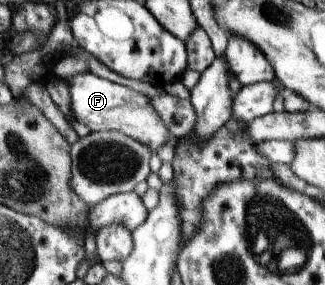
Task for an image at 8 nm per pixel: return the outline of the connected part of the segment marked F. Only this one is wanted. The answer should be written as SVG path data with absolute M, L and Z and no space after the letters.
M91 73L75 74L66 81L71 92L70 114L89 130L122 132L145 144L145 148L151 150L151 156L156 156L166 142L176 138L165 128L163 120L151 104L151 99L146 95Z

